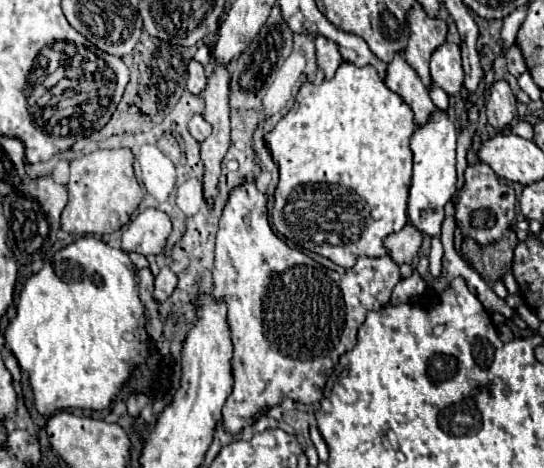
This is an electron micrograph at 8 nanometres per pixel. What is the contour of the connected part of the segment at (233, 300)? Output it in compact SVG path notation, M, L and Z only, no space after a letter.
M246 177L240 185L232 187L230 195L228 195L228 201L226 201L226 207L222 211L222 217L220 217L220 231L216 235L216 263L214 263L214 291L212 295L214 297L220 297L220 299L226 299L228 303L228 325L230 325L230 337L232 337L232 343L234 343L234 357L232 357L232 373L234 373L234 387L232 387L232 393L230 397L226 399L226 405L222 409L222 421L224 421L224 427L228 433L236 435L240 433L244 427L248 427L252 421L256 421L262 413L266 413L270 407L282 403L282 399L292 399L292 401L298 401L298 403L318 403L322 399L322 389L330 377L330 373L334 371L334 359L338 359L342 353L350 351L356 343L356 331L358 327L364 323L366 319L366 313L368 311L378 311L380 307L384 307L388 301L390 301L390 295L392 295L392 289L396 287L396 283L402 279L400 275L400 269L398 265L394 263L394 259L390 255L386 257L380 257L380 259L370 259L370 257L358 257L356 265L352 269L348 269L346 273L336 273L336 271L330 271L326 267L322 267L320 263L316 263L314 259L310 259L308 255L304 255L302 251L296 251L296 249L290 249L272 229L270 229L270 223L268 223L268 197L266 193L260 193L256 189L256 183L252 177Z

